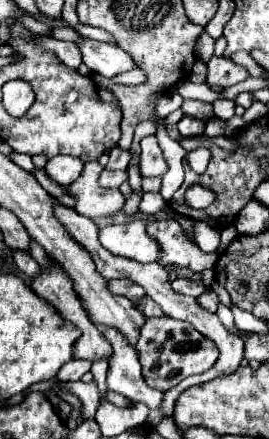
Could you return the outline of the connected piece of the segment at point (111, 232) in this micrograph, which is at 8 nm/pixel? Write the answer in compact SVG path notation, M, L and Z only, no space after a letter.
M161 210L146 219L137 219L123 225L107 225L99 229L99 241L113 255L127 257L139 263L151 263L159 259L159 245L147 235L146 226L155 220L171 218L172 215Z

